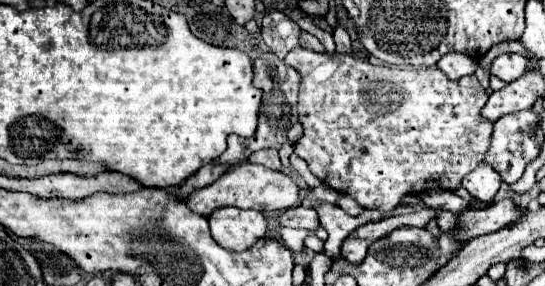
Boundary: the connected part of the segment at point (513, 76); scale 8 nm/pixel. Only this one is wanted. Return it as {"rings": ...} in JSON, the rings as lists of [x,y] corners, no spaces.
{"rings":[[[506,53],[506,55],[498,55],[492,65],[490,65],[490,73],[496,75],[498,79],[512,83],[516,81],[528,67],[528,61],[522,55],[516,53]]]}

